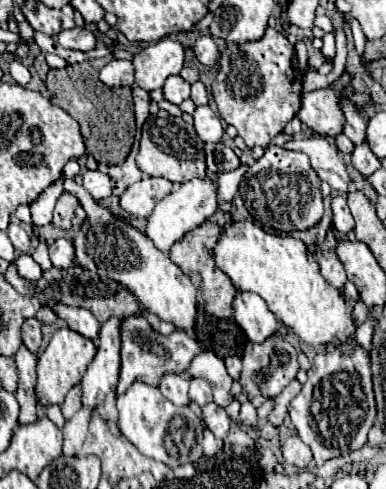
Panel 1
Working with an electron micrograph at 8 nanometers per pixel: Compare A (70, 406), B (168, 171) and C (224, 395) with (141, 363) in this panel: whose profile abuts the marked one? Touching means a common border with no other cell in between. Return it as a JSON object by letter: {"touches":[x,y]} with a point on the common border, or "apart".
{"A":"apart","B":"apart","C":{"touches":[191,361]}}

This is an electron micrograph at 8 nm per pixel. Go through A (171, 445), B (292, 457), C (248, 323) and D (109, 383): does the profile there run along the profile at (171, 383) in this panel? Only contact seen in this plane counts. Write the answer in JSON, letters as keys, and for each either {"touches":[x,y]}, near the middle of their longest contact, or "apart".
{"A":{"touches":[169,399]},"B":"apart","C":"apart","D":"apart"}

